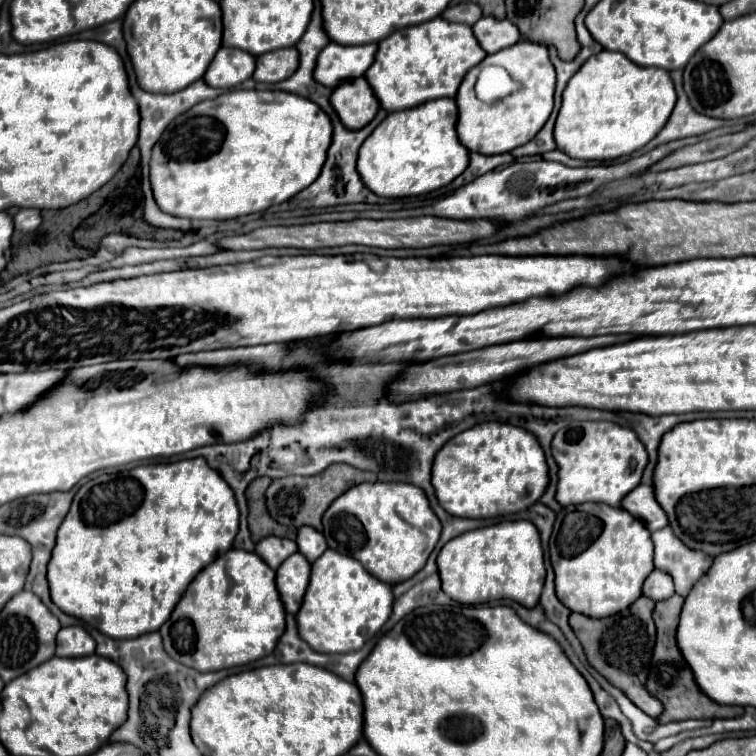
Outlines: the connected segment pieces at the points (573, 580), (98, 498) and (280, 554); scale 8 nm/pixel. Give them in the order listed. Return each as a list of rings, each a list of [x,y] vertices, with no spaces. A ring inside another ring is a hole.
[[[603,503],[569,505],[557,513],[555,537],[549,545],[549,559],[555,571],[557,599],[575,613],[583,613],[587,617],[607,617],[627,609],[641,595],[641,585],[653,571],[653,541],[647,527],[623,509]]]
[[[203,457],[181,459],[175,463],[141,465],[141,467],[133,467],[133,469],[107,467],[107,469],[95,471],[91,477],[93,479],[89,479],[85,485],[81,485],[81,489],[75,493],[71,509],[65,515],[65,519],[57,531],[57,543],[53,549],[53,557],[47,565],[47,581],[49,581],[49,589],[51,589],[51,599],[55,605],[59,605],[61,611],[67,611],[67,615],[73,615],[73,617],[85,621],[87,625],[91,625],[99,633],[113,637],[113,639],[133,639],[133,637],[139,637],[143,633],[157,631],[169,619],[173,607],[177,605],[179,597],[183,595],[183,591],[187,589],[191,579],[203,567],[207,567],[219,555],[223,555],[225,551],[231,549],[233,539],[235,539],[237,529],[239,529],[239,509],[237,509],[233,491],[231,491],[231,487],[227,487],[223,477],[205,463]]]
[[[265,537],[255,545],[255,553],[271,567],[277,569],[289,555],[297,553],[297,543],[283,537]]]

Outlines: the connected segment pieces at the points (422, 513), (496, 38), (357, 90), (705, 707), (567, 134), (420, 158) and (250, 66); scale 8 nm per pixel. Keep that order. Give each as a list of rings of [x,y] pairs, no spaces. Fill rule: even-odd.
[[[377,481],[355,485],[335,499],[323,515],[323,535],[329,549],[357,559],[365,571],[395,585],[423,569],[441,535],[441,523],[419,487]]]
[[[481,17],[473,25],[473,33],[485,53],[495,53],[519,41],[519,29],[509,19]]]
[[[365,77],[341,83],[335,87],[329,101],[347,129],[365,127],[379,109],[379,101],[375,99]]]
[[[673,595],[667,601],[659,601],[653,611],[653,619],[657,625],[657,643],[653,651],[653,661],[651,661],[651,671],[647,677],[647,691],[655,695],[663,703],[663,715],[659,715],[659,723],[671,723],[671,721],[683,721],[683,719],[731,719],[731,717],[741,717],[743,707],[735,705],[719,705],[711,701],[707,695],[701,693],[697,687],[693,673],[685,659],[681,657],[675,641],[675,631],[679,623],[679,613],[683,607],[683,597]]]
[[[601,51],[567,81],[555,121],[557,149],[573,159],[611,161],[647,145],[667,123],[675,107],[675,87],[669,71],[641,67],[623,53]]]
[[[435,99],[413,109],[389,113],[359,149],[357,171],[365,187],[381,197],[401,199],[431,193],[451,183],[469,165],[469,151],[459,143],[455,123],[457,105],[453,99]]]
[[[221,47],[213,57],[203,79],[211,87],[227,89],[249,79],[251,71],[255,71],[255,57],[251,57],[251,53]]]

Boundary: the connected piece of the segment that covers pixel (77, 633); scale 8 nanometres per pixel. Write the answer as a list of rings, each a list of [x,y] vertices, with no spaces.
[[[63,627],[57,635],[57,655],[59,657],[87,657],[95,653],[93,637],[81,627]]]

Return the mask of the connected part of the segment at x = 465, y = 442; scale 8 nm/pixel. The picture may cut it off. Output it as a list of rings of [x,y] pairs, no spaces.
[[[479,423],[449,439],[435,455],[431,483],[439,505],[467,519],[493,519],[531,507],[545,491],[547,463],[537,439],[507,423]]]

